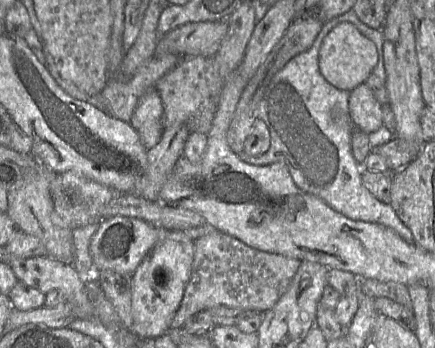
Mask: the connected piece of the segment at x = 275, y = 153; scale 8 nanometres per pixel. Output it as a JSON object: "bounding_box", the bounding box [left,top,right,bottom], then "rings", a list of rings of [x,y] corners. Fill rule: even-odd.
{"bounding_box":[237,16,414,243],"rings":[[[338,16],[324,22],[312,46],[290,59],[272,77],[266,87],[258,105],[257,118],[262,119],[269,129],[269,149],[259,156],[250,156],[244,152],[237,155],[243,162],[253,166],[284,162],[295,185],[302,191],[317,196],[335,211],[342,213],[350,219],[386,226],[394,230],[406,242],[414,243],[412,232],[399,219],[392,206],[379,201],[362,184],[361,170],[363,165],[356,162],[351,149],[351,137],[354,127],[348,107],[351,91],[334,87],[320,72],[319,51],[325,36],[334,28],[334,19],[336,18]]]}

